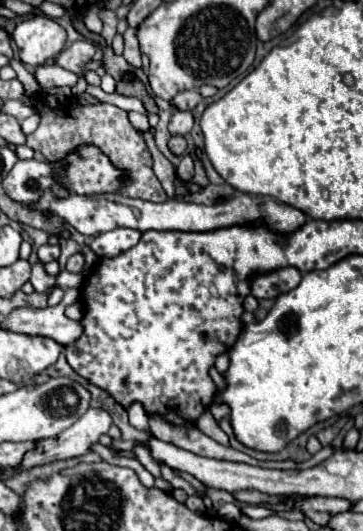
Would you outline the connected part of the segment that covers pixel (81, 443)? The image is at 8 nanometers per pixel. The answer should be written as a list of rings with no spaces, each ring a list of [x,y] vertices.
[[[91,407],[81,419],[77,419],[69,429],[65,429],[57,437],[39,441],[37,449],[25,455],[19,469],[29,469],[35,465],[45,465],[51,461],[71,459],[89,453],[89,447],[99,441],[99,435],[107,433],[111,423],[111,415],[105,409]]]

